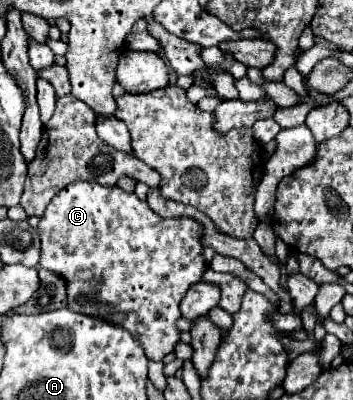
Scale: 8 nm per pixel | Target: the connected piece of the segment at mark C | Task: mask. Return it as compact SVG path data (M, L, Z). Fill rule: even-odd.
M77 181L61 189L47 205L39 221L41 233L41 267L61 275L67 281L69 309L125 327L143 345L149 359L161 361L179 343L175 319L181 317L179 301L191 283L201 281L205 261L201 257L201 225L189 217L163 219L151 211L135 193L125 193L119 187L103 187L95 181Z

